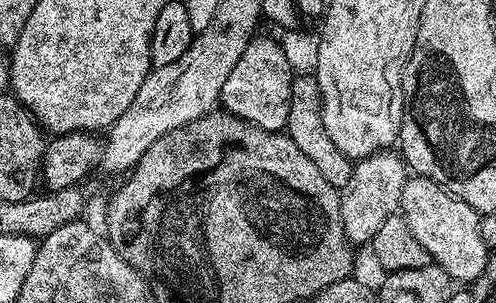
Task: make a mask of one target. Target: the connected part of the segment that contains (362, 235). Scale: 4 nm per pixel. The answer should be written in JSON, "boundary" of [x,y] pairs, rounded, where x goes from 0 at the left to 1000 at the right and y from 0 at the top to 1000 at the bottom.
{"boundary":[[[762,502],[726,525],[712,551],[702,614],[694,617],[688,657],[688,736],[696,782],[706,802],[750,802],[756,766],[808,677],[808,637],[821,597],[821,548],[798,505]]]}

